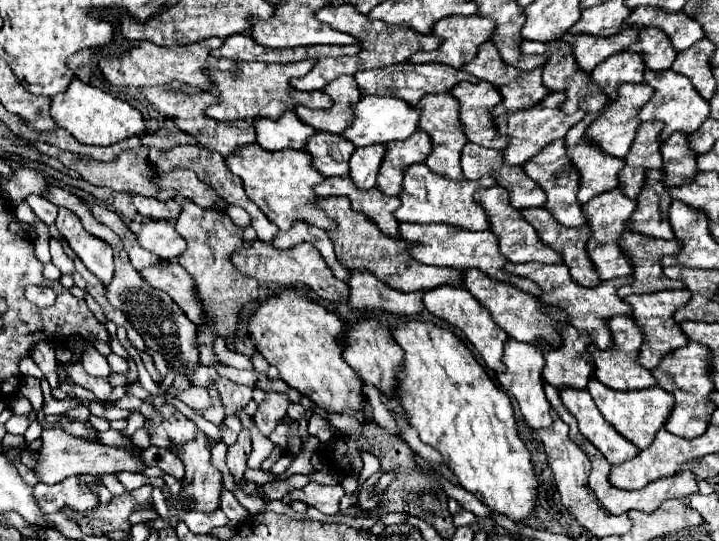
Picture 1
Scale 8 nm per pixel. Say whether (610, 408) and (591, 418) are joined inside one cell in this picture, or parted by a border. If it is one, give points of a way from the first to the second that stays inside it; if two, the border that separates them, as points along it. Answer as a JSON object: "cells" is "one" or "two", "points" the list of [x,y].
{"cells":"two","points":[[586,390],[586,392],[590,393],[601,415],[616,429],[616,432],[640,450]]}

